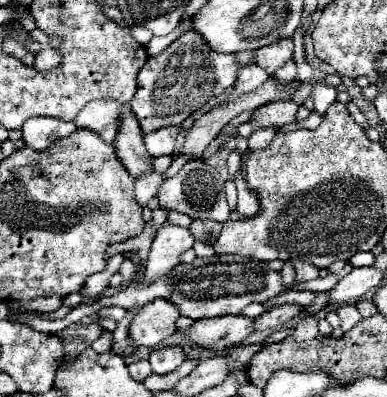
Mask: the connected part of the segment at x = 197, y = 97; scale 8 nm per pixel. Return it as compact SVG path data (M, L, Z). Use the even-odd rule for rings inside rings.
M188 30L184 32L176 42L172 42L162 54L148 58L148 64L140 70L140 80L138 80L138 92L132 98L130 106L134 116L138 118L142 132L152 132L164 126L180 126L192 112L200 110L208 100L222 96L222 94L230 94L236 88L238 82L238 70L240 70L240 62L236 58L236 54L220 54L214 52L206 40L200 36L200 32L196 30Z

